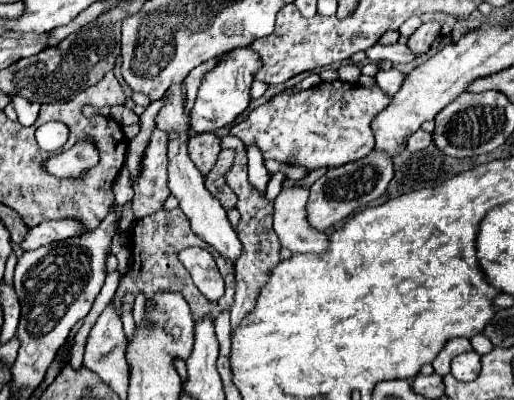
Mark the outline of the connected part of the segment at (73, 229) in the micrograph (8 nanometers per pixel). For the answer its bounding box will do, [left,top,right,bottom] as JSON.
[22,217,82,249]

